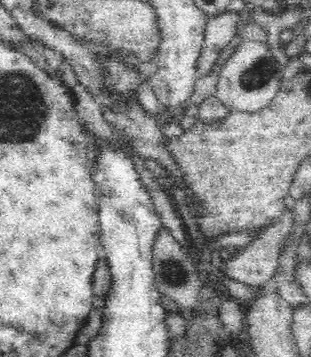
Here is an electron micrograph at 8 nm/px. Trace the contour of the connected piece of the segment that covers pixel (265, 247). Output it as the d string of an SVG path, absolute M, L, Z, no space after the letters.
M283 207L279 216L276 216L275 219L271 220L268 226L263 228L254 241L251 241L244 249L241 249L238 254L232 254L228 258L223 259L223 265L220 268L221 272L223 272L223 274L225 274L230 280L235 280L248 285L264 286L267 280L273 278L275 272L277 272L281 242L283 242L285 237L290 234L294 220L295 213L293 214L291 210L287 210L286 207Z

